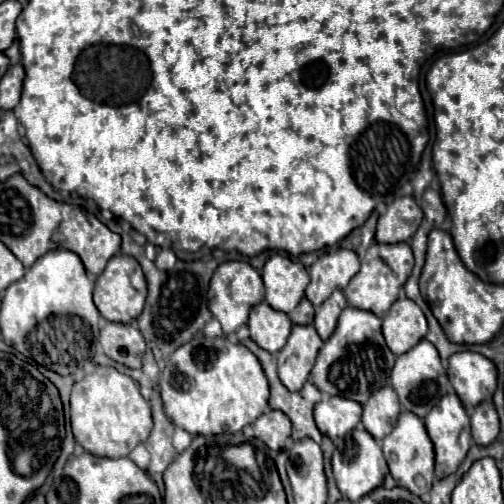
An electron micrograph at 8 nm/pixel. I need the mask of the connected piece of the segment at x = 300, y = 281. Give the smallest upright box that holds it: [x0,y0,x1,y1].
[262,254,310,312]

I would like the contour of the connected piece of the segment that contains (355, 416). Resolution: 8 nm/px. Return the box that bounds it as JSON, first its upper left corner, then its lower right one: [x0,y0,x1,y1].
[314,396,360,440]

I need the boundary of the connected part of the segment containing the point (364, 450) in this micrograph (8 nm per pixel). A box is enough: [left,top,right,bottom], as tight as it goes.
[332,424,388,500]

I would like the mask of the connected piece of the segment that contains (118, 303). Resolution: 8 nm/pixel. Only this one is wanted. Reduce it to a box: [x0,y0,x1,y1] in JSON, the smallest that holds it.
[94,254,146,324]

